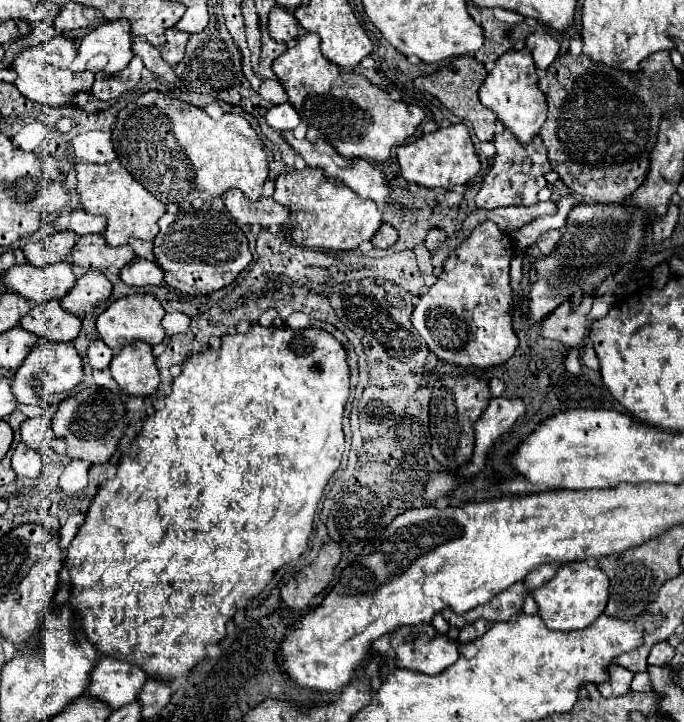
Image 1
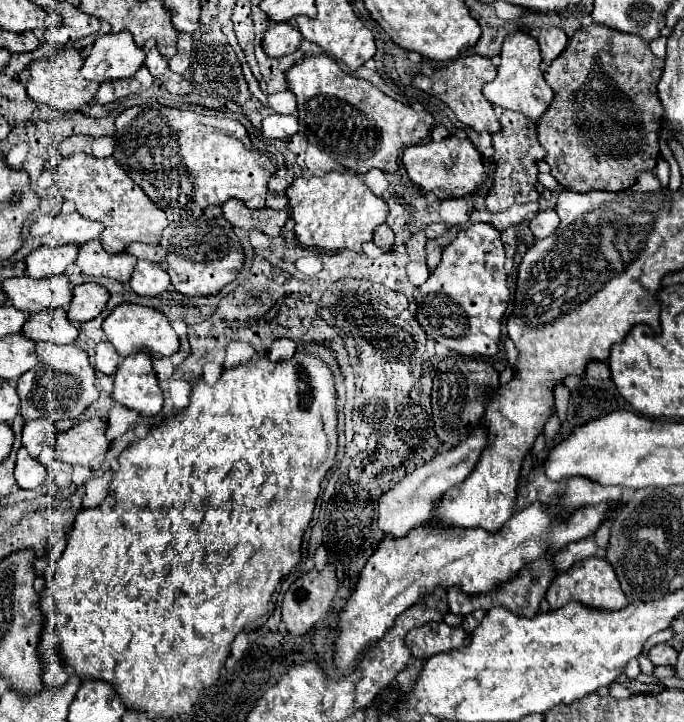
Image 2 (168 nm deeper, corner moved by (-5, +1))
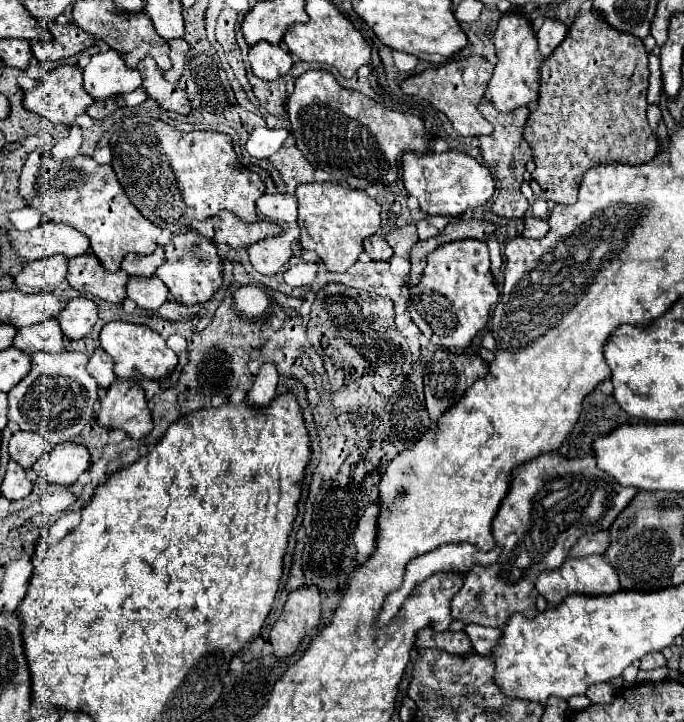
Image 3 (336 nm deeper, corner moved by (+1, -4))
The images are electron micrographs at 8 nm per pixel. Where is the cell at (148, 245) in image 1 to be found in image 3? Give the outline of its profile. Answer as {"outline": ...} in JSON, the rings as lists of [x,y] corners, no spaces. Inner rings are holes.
{"outline":[[[156,249],[152,255],[136,255],[136,253],[128,253],[122,261],[122,269],[130,275],[144,275],[150,277],[154,275],[154,271],[164,263],[164,251]]]}

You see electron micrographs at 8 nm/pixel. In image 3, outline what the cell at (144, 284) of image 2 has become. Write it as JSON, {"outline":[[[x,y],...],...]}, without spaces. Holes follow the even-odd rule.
{"outline":[[[132,275],[128,281],[128,297],[142,309],[158,309],[164,301],[168,301],[168,287],[160,283],[156,275]]]}

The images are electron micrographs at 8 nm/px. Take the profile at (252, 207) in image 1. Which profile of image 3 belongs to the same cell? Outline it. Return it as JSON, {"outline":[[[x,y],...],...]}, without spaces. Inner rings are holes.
{"outline":[[[220,211],[214,215],[214,239],[216,243],[228,243],[232,249],[250,247],[256,241],[262,241],[266,237],[274,237],[282,233],[282,227],[272,221],[254,221],[246,223],[240,221],[238,215],[230,211]]]}

